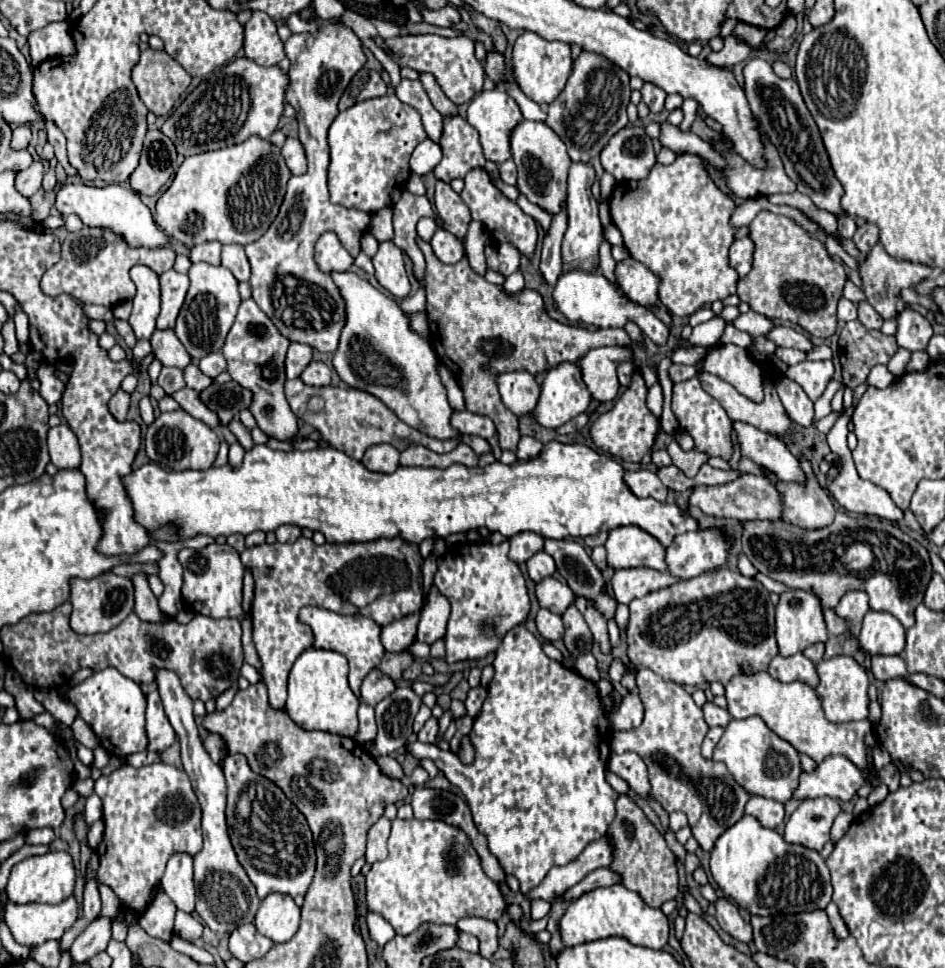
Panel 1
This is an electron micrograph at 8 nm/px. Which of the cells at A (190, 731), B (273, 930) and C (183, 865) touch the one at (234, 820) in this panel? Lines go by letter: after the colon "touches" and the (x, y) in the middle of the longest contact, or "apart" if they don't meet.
A: touches (229, 836)
B: touches (278, 892)
C: apart

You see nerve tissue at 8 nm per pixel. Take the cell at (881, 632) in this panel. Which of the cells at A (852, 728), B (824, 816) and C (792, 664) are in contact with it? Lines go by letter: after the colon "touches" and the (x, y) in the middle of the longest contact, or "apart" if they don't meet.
A: apart
B: apart
C: apart

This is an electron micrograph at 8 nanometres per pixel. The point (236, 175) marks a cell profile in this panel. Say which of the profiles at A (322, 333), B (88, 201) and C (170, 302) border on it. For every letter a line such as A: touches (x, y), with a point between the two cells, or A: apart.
A: touches (275, 215)
B: touches (158, 225)
C: apart

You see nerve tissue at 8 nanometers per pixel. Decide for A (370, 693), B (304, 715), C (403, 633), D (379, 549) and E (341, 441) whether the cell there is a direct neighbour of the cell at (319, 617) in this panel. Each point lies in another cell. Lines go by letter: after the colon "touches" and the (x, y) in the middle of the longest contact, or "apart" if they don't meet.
A: touches (363, 679)
B: touches (348, 667)
C: touches (381, 641)
D: touches (333, 612)
E: apart

